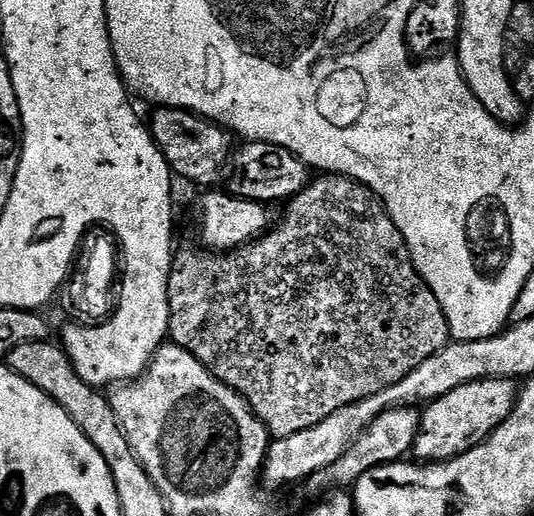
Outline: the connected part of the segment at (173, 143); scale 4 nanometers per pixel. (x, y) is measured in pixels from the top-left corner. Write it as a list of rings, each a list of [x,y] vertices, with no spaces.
[[[158,106],[155,107],[153,111],[154,117],[152,117],[151,120],[148,120],[150,134],[151,136],[153,136],[154,141],[157,142],[158,149],[164,154],[164,158],[168,162],[168,166],[170,167],[171,173],[173,173],[173,175],[177,177],[179,181],[181,181],[180,179],[187,180],[187,182],[190,184],[210,184],[206,186],[217,185],[214,183],[216,183],[217,180],[221,178],[222,171],[224,171],[225,168],[227,171],[228,165],[231,163],[232,160],[232,147],[230,148],[230,139],[232,139],[231,133],[227,131],[227,129],[223,128],[221,124],[216,124],[212,120],[207,120],[204,116],[195,116],[193,112],[187,112],[185,108],[164,108]]]

